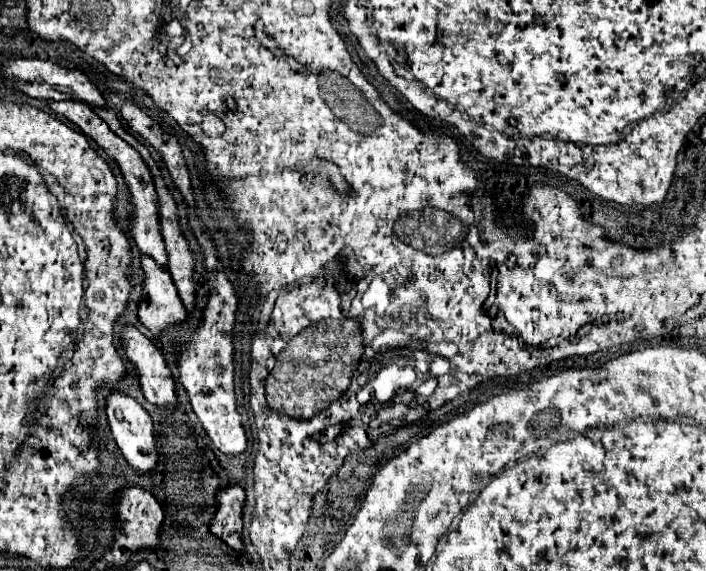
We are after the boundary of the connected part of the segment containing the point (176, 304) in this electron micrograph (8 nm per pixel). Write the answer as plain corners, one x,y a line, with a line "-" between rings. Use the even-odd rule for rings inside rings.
142,256
142,270
146,274
146,280
144,296
138,304
138,318
158,340
162,330
184,324
188,312
176,292
172,276
164,268
158,270
150,256

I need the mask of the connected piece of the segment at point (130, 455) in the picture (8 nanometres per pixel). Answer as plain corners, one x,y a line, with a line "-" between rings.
112,392
108,396
108,422
112,428
112,436
122,452
122,456
126,458
126,462
134,470
138,470
138,474
154,472
158,466
158,450
156,450
156,442
154,442
154,426
152,426
150,414
130,396

